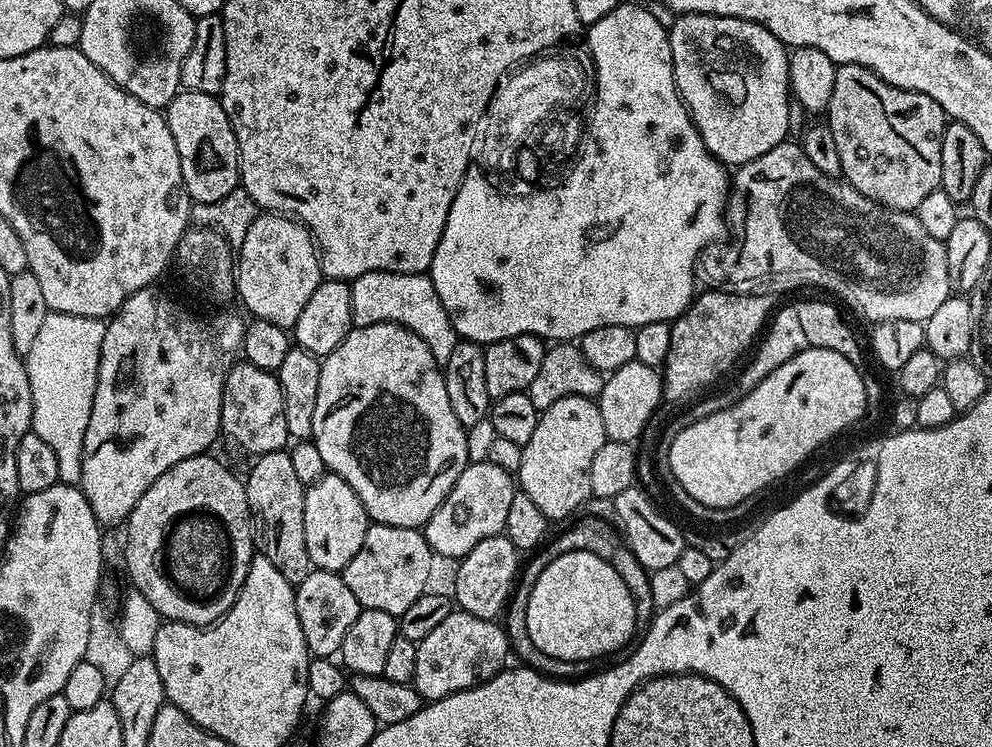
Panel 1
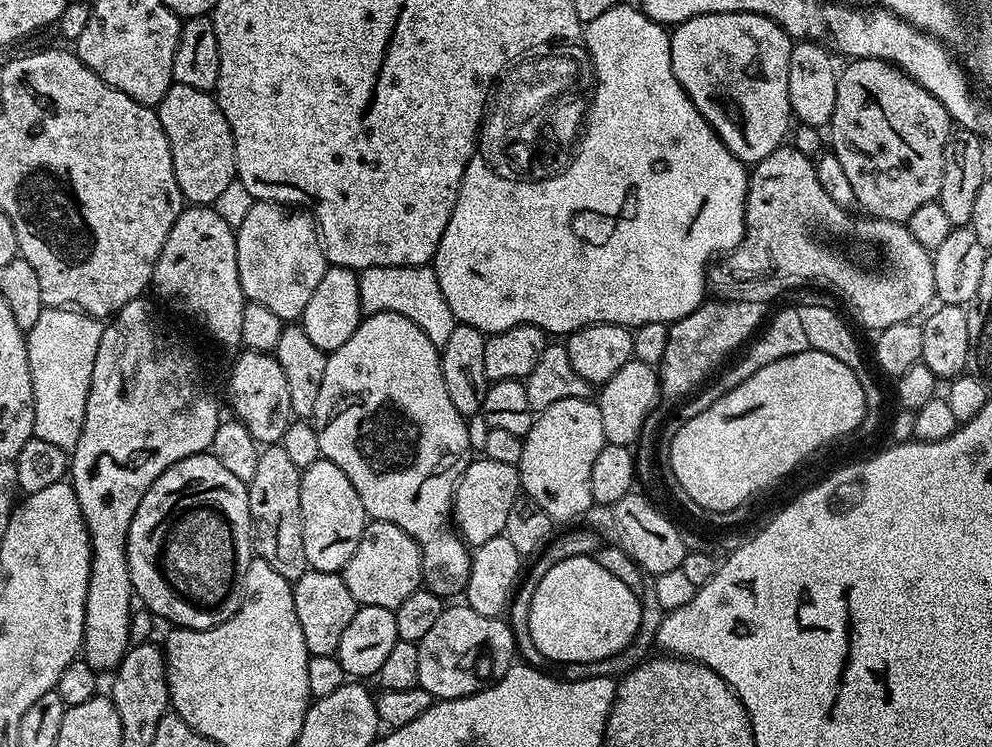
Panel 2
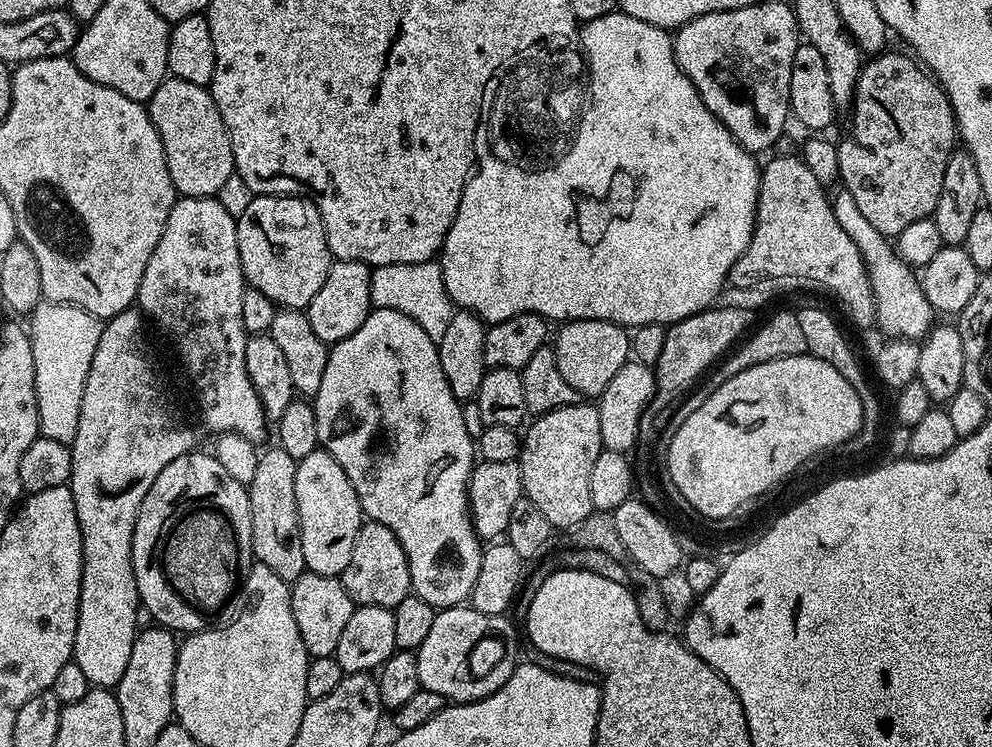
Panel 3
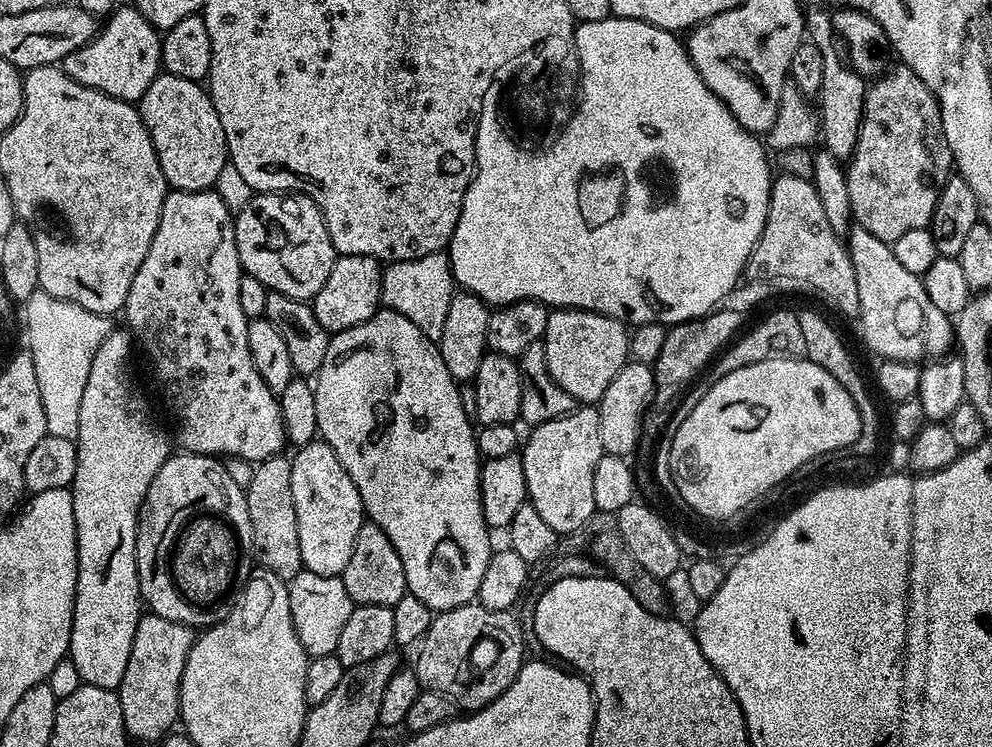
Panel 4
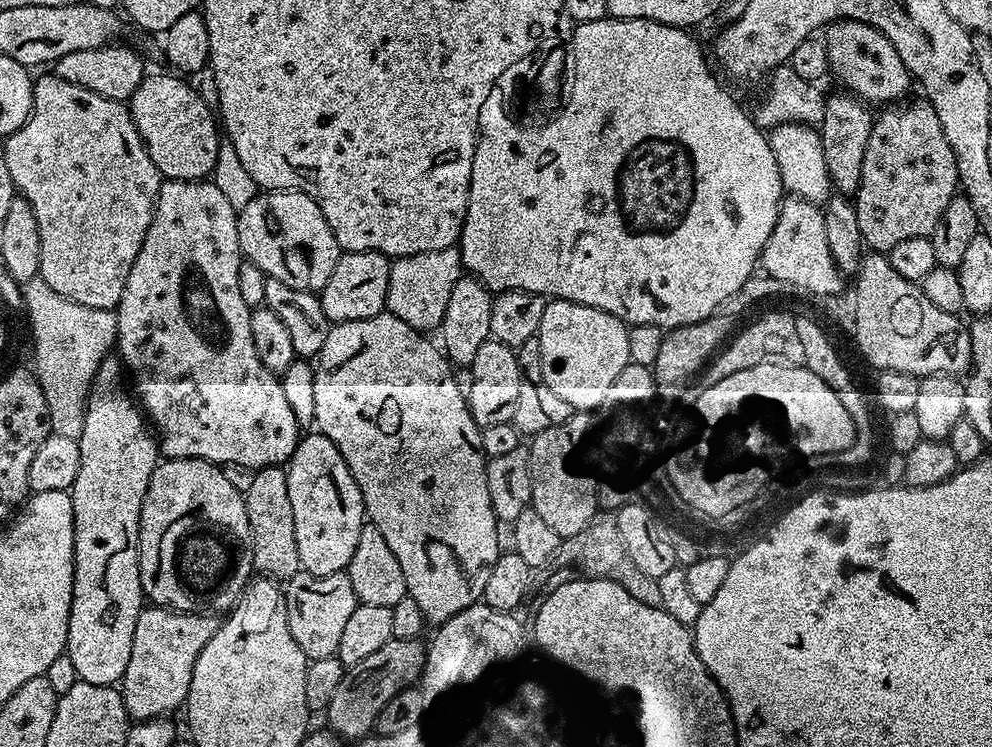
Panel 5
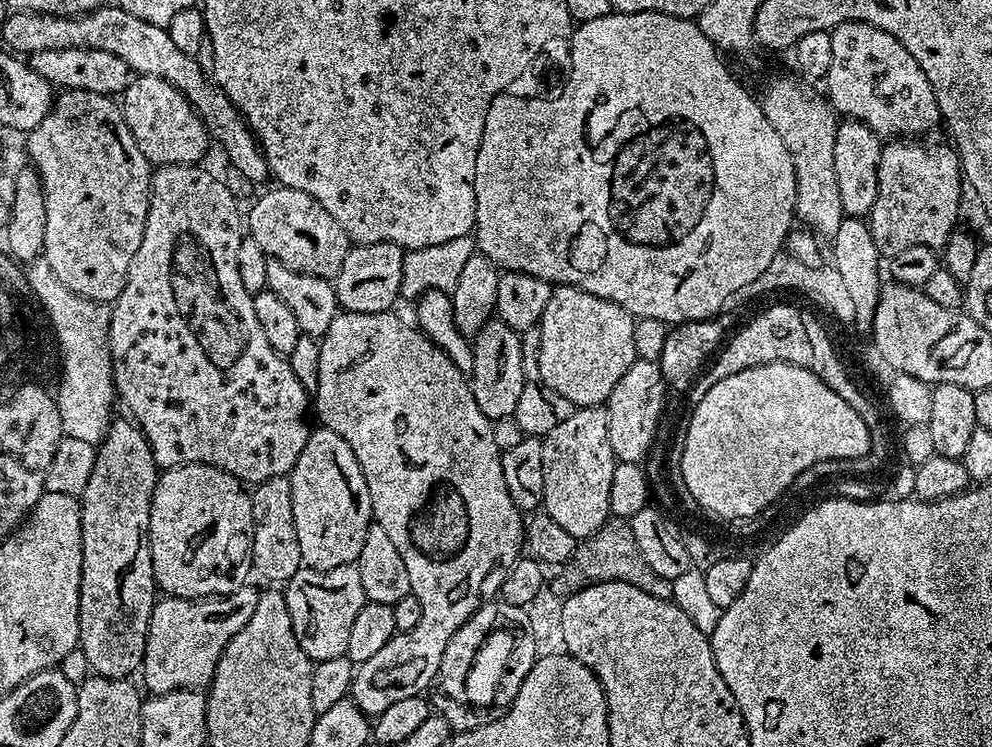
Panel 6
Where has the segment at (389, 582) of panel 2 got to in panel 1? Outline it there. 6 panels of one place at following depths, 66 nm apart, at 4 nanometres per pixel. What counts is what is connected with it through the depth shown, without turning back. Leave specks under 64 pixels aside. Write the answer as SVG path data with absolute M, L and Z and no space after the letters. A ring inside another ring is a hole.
M372 522L366 530L366 538L362 538L362 547L358 554L354 554L354 558L350 558L342 575L346 586L350 586L351 592L354 593L354 598L358 598L361 609L386 610L386 614L398 618L406 614L406 609L429 591L428 579L432 576L432 560L434 561L432 547L426 542L421 529Z

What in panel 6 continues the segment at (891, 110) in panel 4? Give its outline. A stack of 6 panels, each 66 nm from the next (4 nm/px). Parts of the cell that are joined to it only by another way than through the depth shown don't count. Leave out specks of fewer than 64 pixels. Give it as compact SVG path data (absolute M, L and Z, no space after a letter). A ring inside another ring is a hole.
M896 138L891 142L885 143L880 149L880 161L876 166L878 176L877 194L874 198L874 204L866 217L866 223L870 230L870 238L874 238L874 246L880 252L881 257L887 258L898 254L898 250L906 250L910 246L924 246L933 250L943 249L948 240L948 235L957 227L956 219L960 216L960 184L962 188L962 173L960 171L960 156L951 143L945 144L920 144L916 138Z

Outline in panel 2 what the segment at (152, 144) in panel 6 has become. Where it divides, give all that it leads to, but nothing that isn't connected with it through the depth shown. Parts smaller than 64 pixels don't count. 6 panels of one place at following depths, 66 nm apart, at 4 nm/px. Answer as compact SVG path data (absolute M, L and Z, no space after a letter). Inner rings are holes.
M173 83L170 90L158 105L158 115L162 122L162 130L170 142L170 154L174 162L174 178L178 178L178 186L182 190L185 201L192 206L212 206L216 199L236 180L236 155L234 154L234 134L218 106L212 92L194 90L194 86L182 86Z

